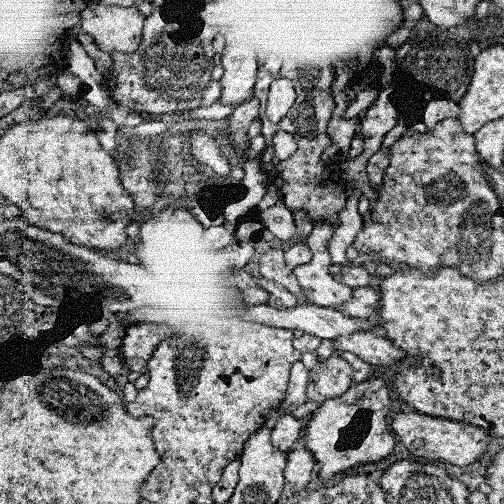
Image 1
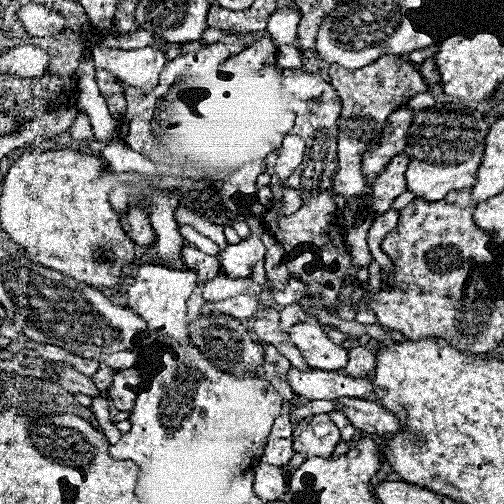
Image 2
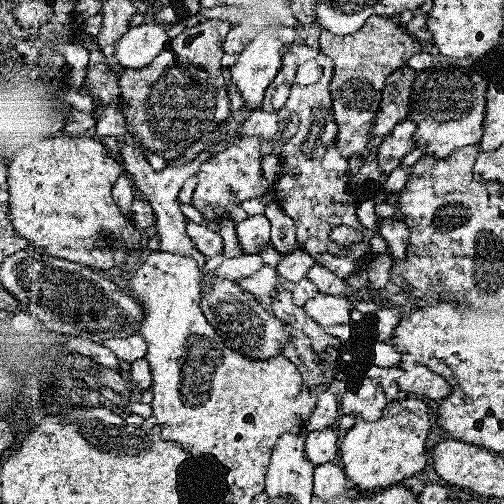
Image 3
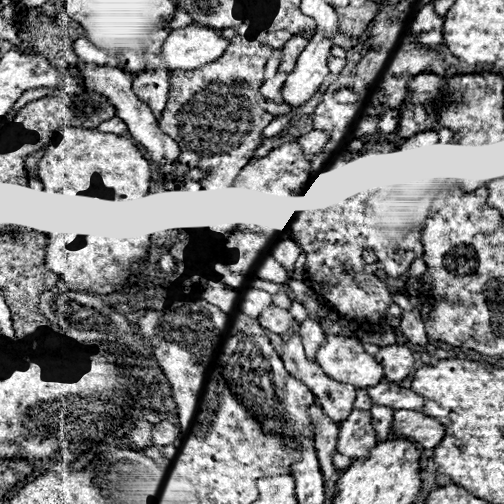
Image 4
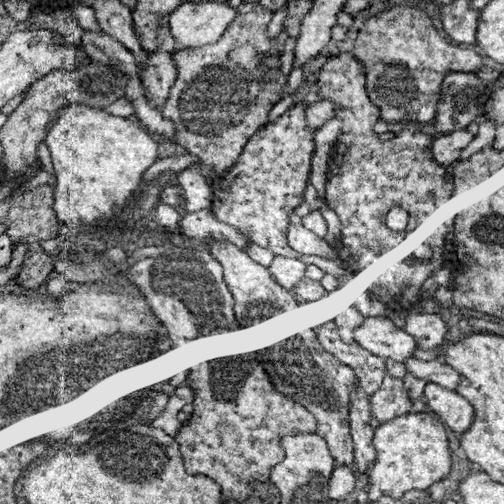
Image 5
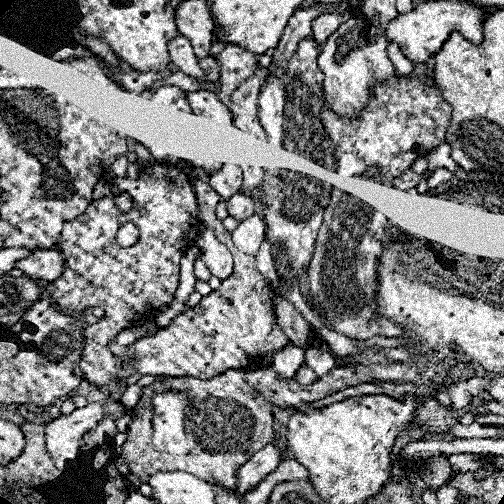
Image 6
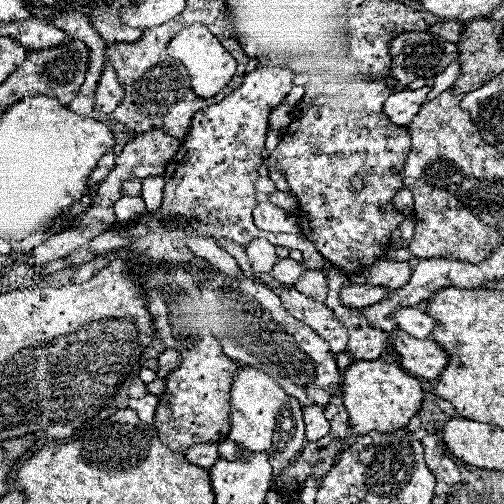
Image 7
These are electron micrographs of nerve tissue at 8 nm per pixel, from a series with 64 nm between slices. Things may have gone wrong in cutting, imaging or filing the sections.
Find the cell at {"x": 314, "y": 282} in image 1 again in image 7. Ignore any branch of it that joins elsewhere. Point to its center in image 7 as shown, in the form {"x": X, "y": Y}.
{"x": 357, "y": 297}

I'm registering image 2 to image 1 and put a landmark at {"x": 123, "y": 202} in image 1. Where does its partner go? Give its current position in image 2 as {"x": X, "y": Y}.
{"x": 124, "y": 245}

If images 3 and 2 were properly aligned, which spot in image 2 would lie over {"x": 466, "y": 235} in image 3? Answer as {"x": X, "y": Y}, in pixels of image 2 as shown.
{"x": 457, "y": 277}

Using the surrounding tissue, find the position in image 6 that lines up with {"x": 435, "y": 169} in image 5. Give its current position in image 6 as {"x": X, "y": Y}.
{"x": 69, "y": 254}

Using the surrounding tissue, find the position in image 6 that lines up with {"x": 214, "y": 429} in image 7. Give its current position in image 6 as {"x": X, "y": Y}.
{"x": 402, "y": 95}

